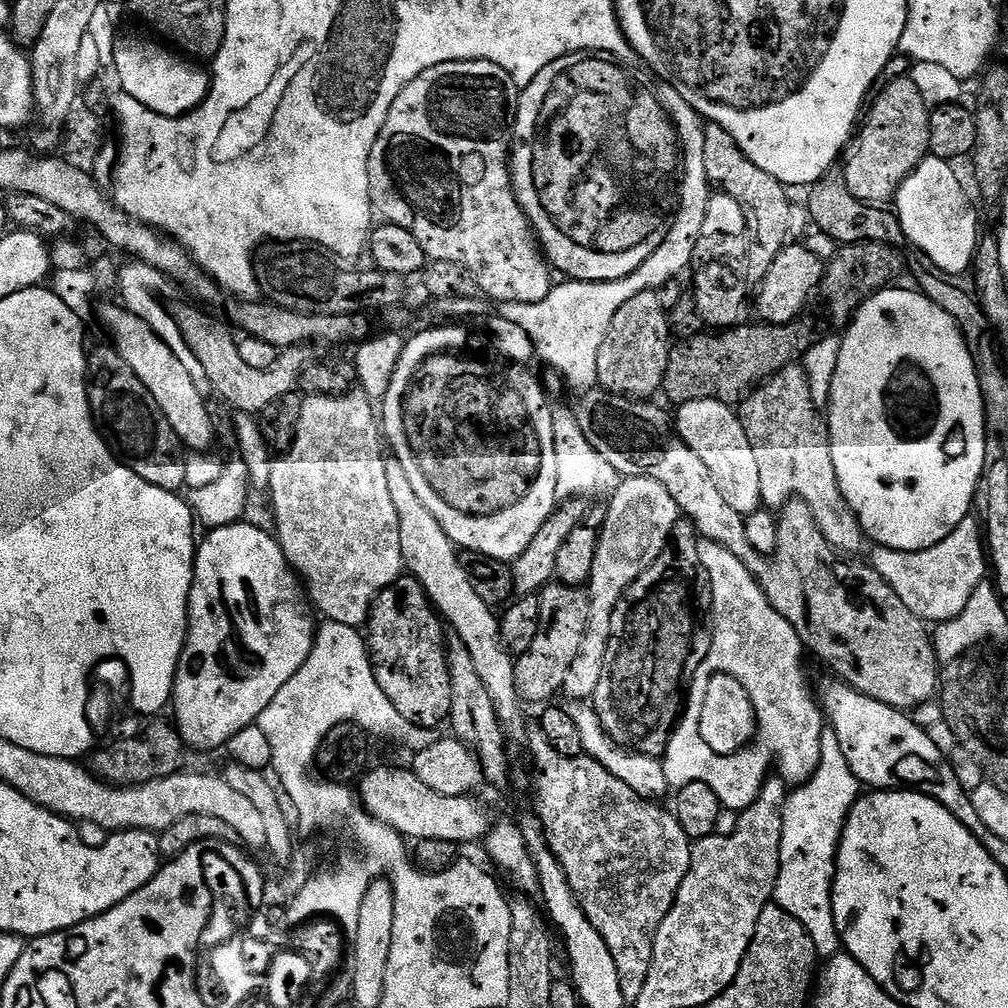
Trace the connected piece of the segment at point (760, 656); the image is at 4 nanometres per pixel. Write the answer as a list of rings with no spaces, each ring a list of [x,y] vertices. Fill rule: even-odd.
[[[701,539],[698,558],[702,558],[708,584],[712,587],[712,645],[708,657],[692,675],[682,722],[677,723],[668,740],[662,763],[669,789],[675,790],[690,782],[706,782],[706,786],[718,794],[725,809],[741,813],[760,797],[772,763],[776,763],[780,771],[777,772],[779,779],[789,786],[805,784],[812,777],[822,754],[826,717],[817,697],[816,700],[812,697],[812,688],[804,673],[804,643],[794,626],[770,606],[754,574],[750,574],[747,566],[730,554],[726,546],[718,546],[718,542]],[[715,676],[729,676],[742,682],[756,711],[755,742],[732,756],[714,754],[714,750],[702,742],[700,733],[706,686]]]

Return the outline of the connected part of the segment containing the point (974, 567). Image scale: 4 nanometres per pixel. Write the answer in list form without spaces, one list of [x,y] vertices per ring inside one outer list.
[[[970,514],[942,542],[917,552],[899,552],[879,546],[871,549],[870,567],[902,598],[907,608],[925,622],[952,620],[970,602],[970,594],[986,580],[986,545],[982,525]]]

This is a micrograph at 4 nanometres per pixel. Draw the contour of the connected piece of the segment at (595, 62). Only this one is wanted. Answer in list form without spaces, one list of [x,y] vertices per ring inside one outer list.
[[[571,52],[569,56],[550,62],[550,66],[539,72],[530,82],[530,86],[526,86],[520,93],[520,105],[516,111],[516,127],[512,130],[510,149],[512,188],[516,192],[517,202],[528,215],[528,221],[532,223],[532,229],[536,232],[541,249],[546,253],[549,265],[557,273],[565,272],[568,275],[565,277],[572,280],[621,280],[623,276],[638,270],[638,266],[642,266],[642,262],[646,262],[646,258],[650,258],[650,254],[654,254],[654,250],[662,246],[672,225],[672,219],[676,216],[678,173],[682,168],[682,149],[676,135],[676,127],[672,125],[661,97],[657,93],[655,96],[648,89],[647,82],[634,69],[628,67],[632,66],[604,54]]]

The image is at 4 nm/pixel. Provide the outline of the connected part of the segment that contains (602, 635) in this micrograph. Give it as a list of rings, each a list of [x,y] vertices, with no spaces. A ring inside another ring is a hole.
[[[630,476],[619,481],[616,493],[612,501],[606,504],[604,525],[600,528],[600,541],[598,542],[598,554],[594,554],[594,570],[590,574],[586,585],[588,594],[588,625],[586,634],[582,638],[582,646],[578,650],[578,658],[570,666],[570,674],[566,674],[566,682],[562,689],[563,695],[572,702],[591,701],[594,690],[598,690],[598,682],[602,679],[602,662],[606,662],[606,646],[610,642],[610,618],[618,606],[618,602],[624,596],[624,591],[630,587],[641,574],[664,552],[677,520],[681,519],[682,513],[670,498],[670,490],[662,482],[645,476]]]

